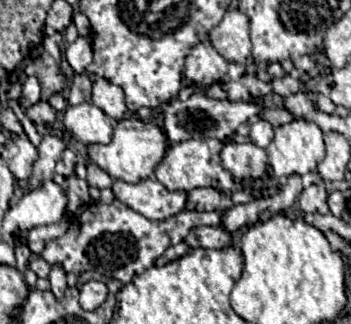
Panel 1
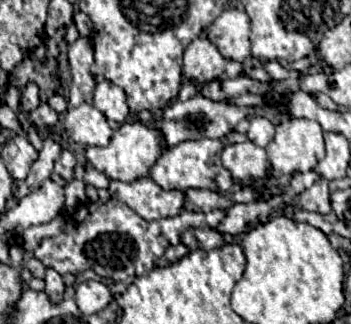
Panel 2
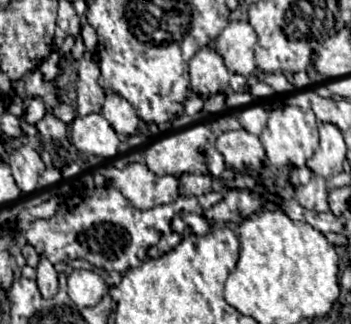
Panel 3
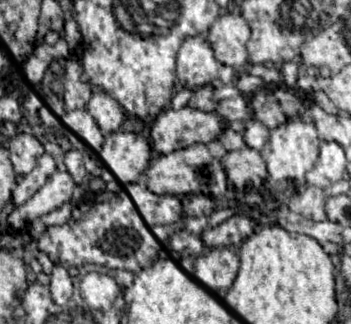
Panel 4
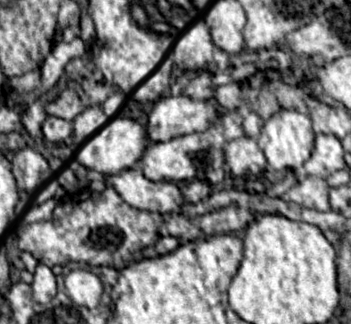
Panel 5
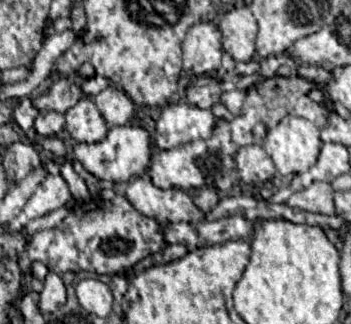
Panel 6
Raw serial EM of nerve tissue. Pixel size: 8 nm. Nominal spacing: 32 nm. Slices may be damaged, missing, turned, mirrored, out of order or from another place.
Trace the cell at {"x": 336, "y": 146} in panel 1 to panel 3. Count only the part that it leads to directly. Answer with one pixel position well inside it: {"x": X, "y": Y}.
{"x": 331, "y": 158}

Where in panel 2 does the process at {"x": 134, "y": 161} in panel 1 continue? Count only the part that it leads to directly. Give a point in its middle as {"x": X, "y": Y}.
{"x": 134, "y": 149}

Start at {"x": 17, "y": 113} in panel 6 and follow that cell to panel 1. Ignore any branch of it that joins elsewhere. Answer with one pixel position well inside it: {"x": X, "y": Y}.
{"x": 32, "y": 89}

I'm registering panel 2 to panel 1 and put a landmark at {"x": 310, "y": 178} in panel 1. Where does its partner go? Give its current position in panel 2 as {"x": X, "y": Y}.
{"x": 312, "y": 177}

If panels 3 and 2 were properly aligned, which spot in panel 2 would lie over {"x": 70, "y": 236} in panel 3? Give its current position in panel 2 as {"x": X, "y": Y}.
{"x": 76, "y": 249}

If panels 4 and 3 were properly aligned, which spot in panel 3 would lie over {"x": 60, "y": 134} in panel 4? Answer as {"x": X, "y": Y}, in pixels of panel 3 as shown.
{"x": 61, "y": 151}

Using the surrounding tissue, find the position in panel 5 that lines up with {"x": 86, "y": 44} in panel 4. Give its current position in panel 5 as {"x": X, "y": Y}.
{"x": 102, "y": 43}

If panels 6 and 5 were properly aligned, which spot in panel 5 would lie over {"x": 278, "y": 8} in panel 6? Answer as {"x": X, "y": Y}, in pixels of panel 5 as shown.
{"x": 267, "y": 0}

